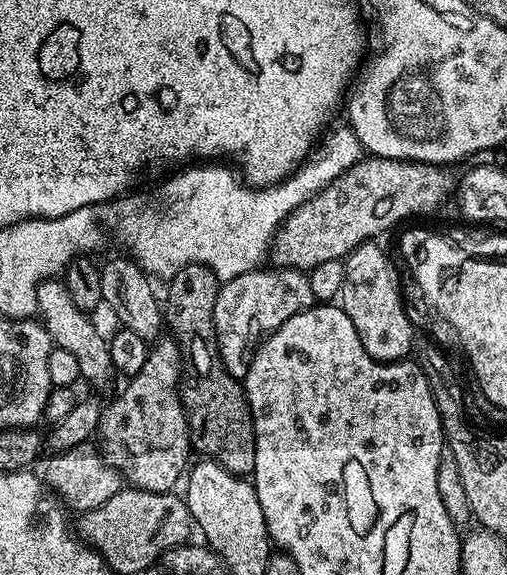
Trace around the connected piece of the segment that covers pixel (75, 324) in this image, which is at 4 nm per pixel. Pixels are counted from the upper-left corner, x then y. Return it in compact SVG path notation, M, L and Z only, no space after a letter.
M64 281L41 282L36 292L36 304L38 305L37 317L50 334L51 343L64 348L64 352L69 352L71 356L76 356L76 364L80 364L82 373L81 381L83 383L91 382L94 386L108 385L110 377L115 377L116 371L112 364L107 335L105 333L102 335L94 327L92 320L94 318L89 313L76 308Z

